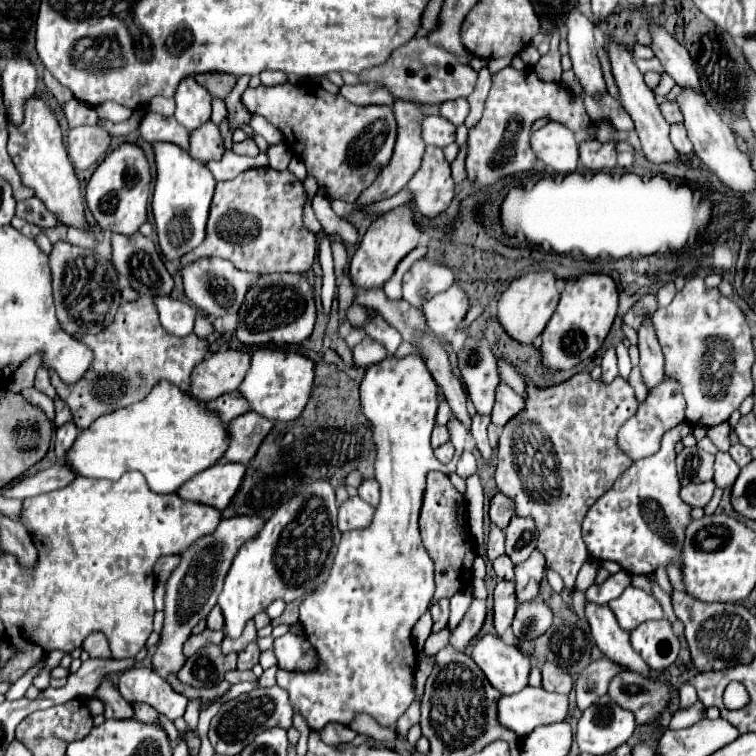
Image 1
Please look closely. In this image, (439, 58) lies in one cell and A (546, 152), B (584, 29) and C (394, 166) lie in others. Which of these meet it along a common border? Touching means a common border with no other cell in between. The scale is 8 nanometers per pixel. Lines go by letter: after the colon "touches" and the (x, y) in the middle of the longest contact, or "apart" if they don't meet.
A: apart
B: apart
C: touches (408, 102)

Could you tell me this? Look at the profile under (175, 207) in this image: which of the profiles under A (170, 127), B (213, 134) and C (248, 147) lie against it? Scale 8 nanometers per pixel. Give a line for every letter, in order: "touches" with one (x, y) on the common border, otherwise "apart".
A: touches (172, 142)
B: touches (195, 159)
C: apart

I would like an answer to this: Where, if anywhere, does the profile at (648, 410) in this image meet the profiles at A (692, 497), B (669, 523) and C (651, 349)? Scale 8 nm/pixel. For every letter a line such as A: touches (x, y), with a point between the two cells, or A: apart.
A: apart
B: touches (660, 442)
C: touches (658, 386)

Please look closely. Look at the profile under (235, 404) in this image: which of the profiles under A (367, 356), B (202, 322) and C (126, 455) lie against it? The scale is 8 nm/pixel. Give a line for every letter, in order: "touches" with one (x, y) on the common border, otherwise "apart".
A: apart
B: apart
C: touches (218, 413)

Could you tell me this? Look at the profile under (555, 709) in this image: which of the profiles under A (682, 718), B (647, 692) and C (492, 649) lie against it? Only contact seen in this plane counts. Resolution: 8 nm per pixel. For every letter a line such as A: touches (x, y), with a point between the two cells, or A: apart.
A: apart
B: apart
C: touches (516, 692)

